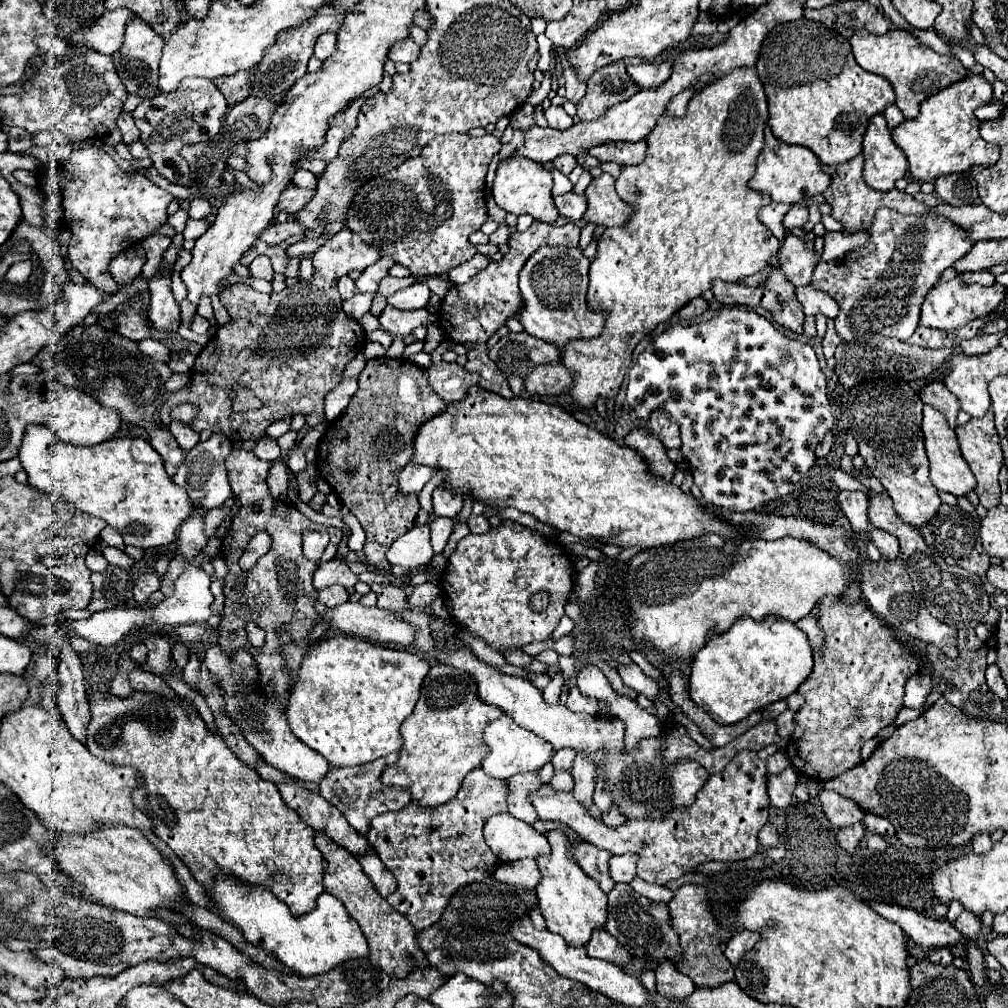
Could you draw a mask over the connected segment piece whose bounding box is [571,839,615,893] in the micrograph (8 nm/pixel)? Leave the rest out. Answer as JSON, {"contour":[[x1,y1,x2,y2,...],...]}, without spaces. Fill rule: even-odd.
{"contour":[[571,839,571,851,577,865,581,865,585,875,589,875,599,883,603,893,609,893,615,887,615,881,611,881,609,875,609,857,611,857,609,851,597,849,595,845,583,839]]}

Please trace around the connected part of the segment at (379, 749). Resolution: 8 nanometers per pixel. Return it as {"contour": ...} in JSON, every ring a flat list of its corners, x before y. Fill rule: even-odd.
{"contour":[[349,635,321,639,317,645,313,645,313,649,307,651,299,669,299,677,287,707,289,727,305,745,321,753,331,767,357,767,385,757,403,747,399,727,413,713,413,707,419,699,419,687,429,669,429,661,411,651,387,649,363,639,357,639,355,643,355,637]]}

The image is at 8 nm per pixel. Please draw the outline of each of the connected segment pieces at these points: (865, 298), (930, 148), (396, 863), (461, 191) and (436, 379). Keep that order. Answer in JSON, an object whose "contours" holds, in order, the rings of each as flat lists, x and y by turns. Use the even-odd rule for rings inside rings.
{"contours":[[[883,207,875,213,871,221,871,229,867,229,867,233,869,233,869,241,863,247,855,249,855,253,845,253,835,261,821,261,815,269,811,287,829,293,839,303,841,311,839,317,835,319,835,329,841,339,851,341,861,335,883,333,885,337,907,341,919,325,921,303,929,293,929,289,937,285,941,273,947,267,951,267,957,259,961,259,973,247,973,243,967,241,965,229,961,229,957,223,949,219,943,219,933,211,925,215,903,215],[895,249,899,249,899,259,893,257]],[[967,75,965,79,941,89,939,93,931,95,927,101,921,103,919,109,919,117,915,119,907,119,901,125,897,125,891,131,891,137,895,141,895,145,905,153,907,163,909,163,909,173,915,181,935,181,941,175,947,173,963,173,973,165,983,165,983,167,991,167,997,163,999,159,999,145,991,145,987,141,981,139,979,135,979,119,975,117,975,109,981,105,991,103,993,99,993,87,991,83,983,77,983,75]],[[477,767,467,773,459,793,449,803,439,807,409,803,397,813,383,813,371,821,367,841,397,879,397,891,387,897,389,905,405,915,417,931,439,921,459,887,481,881,495,871,497,857,483,839,483,825,491,815,507,811,505,793,509,793,505,779,493,779]],[[461,133,437,135,423,147,419,157,409,159,403,165,391,169,387,175,375,177,363,185,353,199,351,209,347,211,345,227,357,233,363,241,373,243,383,251,383,255,393,257,395,263,405,265,411,275,441,275,443,271,457,267,477,253,475,245,469,243,469,235,479,231,479,227,489,217,485,205,485,175,493,155,499,151,501,141,491,133,483,137]],[[441,343,431,355,433,365,427,369,429,385,443,401,459,403,467,397,467,391,479,383,479,377,477,373,469,373,465,367,459,367,457,363,443,361,445,351,447,351,447,345]]]}

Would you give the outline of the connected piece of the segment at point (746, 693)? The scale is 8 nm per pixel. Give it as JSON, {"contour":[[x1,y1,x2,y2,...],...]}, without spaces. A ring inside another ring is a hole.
{"contour":[[781,617,765,621,737,619,723,635,709,637,707,645,695,655,689,675,689,697,703,711,733,725,769,703,795,693,811,675,813,655,805,633]]}

